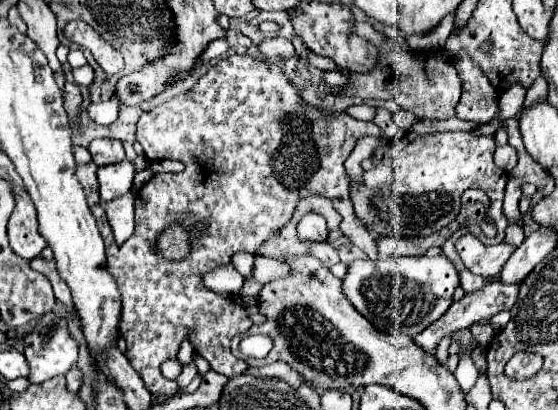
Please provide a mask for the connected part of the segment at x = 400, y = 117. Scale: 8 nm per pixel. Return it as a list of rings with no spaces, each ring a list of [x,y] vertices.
[[[398,110],[398,112],[392,114],[392,120],[394,120],[394,124],[396,124],[398,128],[408,128],[408,126],[414,124],[416,116],[410,114],[410,112],[406,112],[406,110]]]

